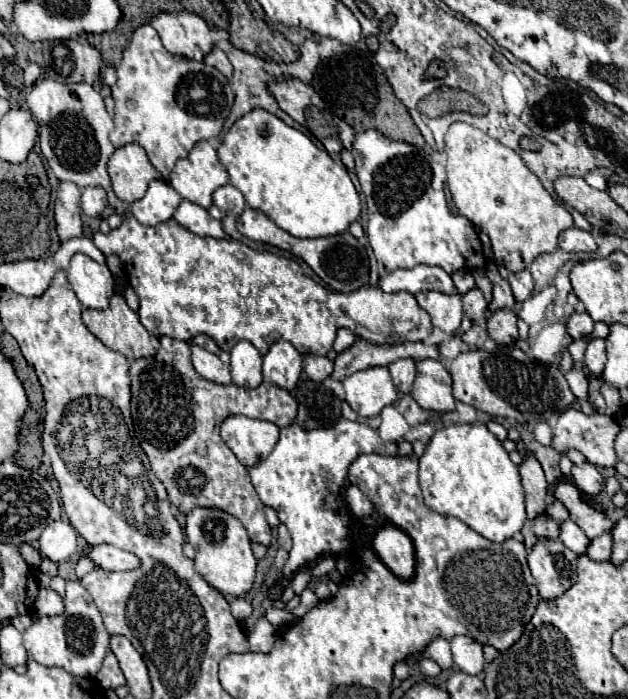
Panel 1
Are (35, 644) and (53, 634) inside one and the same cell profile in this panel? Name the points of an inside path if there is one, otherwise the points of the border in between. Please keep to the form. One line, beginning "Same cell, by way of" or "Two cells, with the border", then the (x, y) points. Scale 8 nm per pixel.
Same cell, by way of (44, 636)

